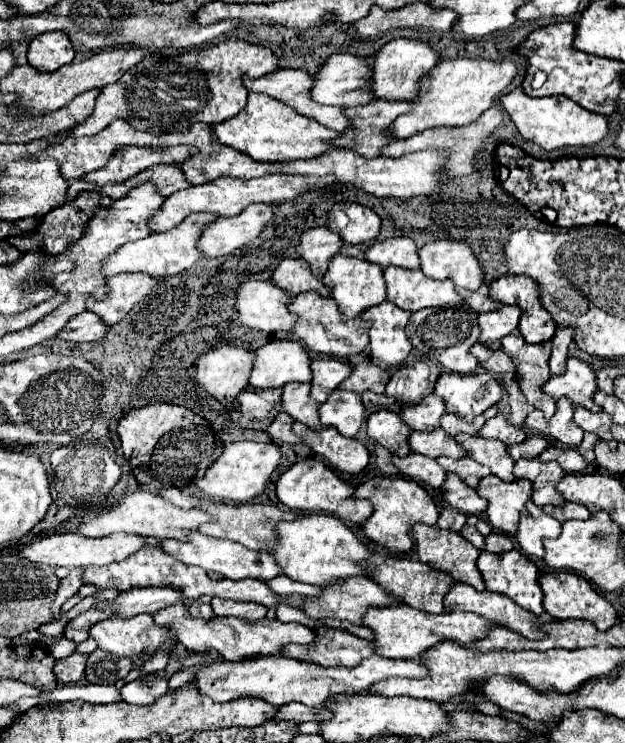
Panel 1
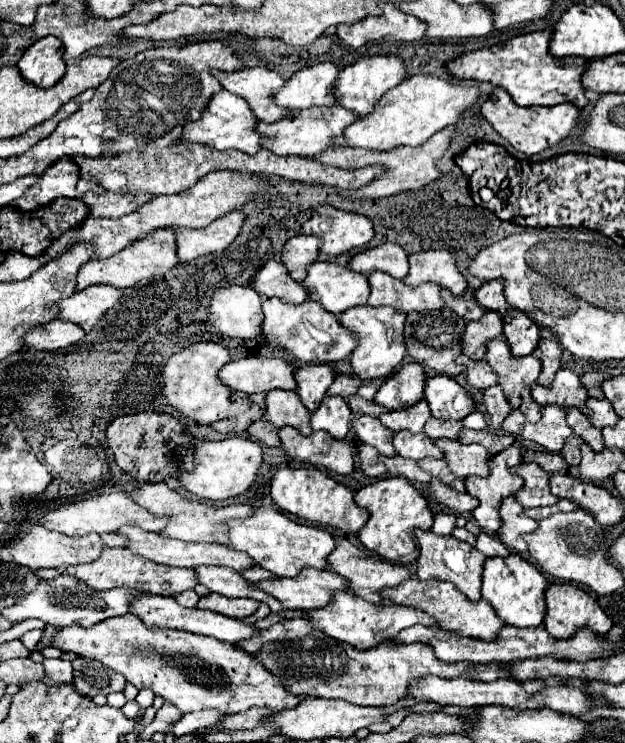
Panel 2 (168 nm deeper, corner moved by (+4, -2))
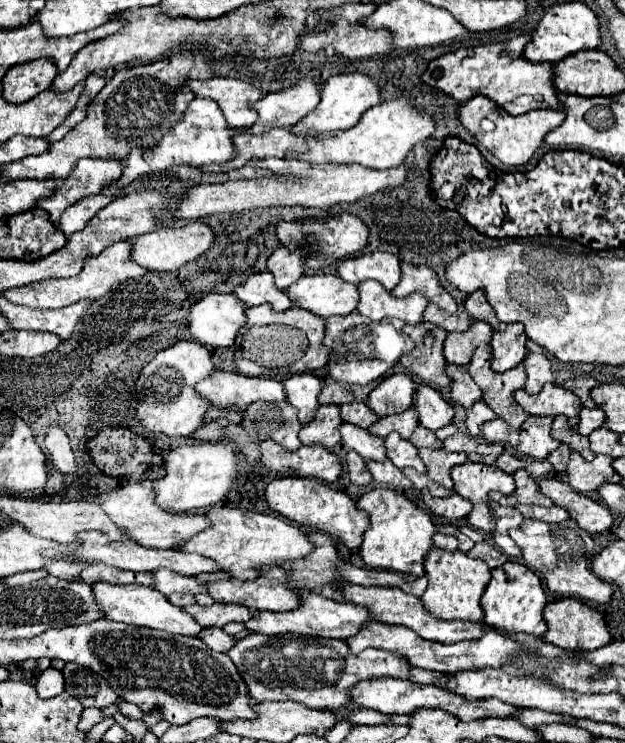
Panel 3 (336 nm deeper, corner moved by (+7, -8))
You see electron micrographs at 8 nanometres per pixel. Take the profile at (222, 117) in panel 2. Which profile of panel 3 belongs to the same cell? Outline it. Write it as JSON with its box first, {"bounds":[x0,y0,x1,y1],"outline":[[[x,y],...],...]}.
{"bounds":[105,99,239,195],"outline":[[[193,99],[193,103],[189,105],[189,111],[185,111],[181,123],[177,123],[177,127],[173,127],[173,131],[165,133],[163,139],[157,143],[157,147],[141,149],[141,151],[135,149],[127,157],[127,169],[123,171],[123,175],[119,179],[115,179],[105,191],[115,195],[123,187],[127,187],[131,181],[135,181],[137,177],[161,173],[173,165],[203,167],[203,165],[211,165],[211,163],[227,163],[237,157],[237,149],[233,145],[233,135],[237,135],[237,133],[239,133],[237,127],[229,127],[225,123],[223,113],[213,99]]]}

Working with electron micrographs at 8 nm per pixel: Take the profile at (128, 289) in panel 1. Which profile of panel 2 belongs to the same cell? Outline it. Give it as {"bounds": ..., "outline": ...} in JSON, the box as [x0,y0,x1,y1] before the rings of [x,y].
{"bounds":[58,285,122,331],"outline":[[[92,285],[84,291],[76,291],[72,297],[60,301],[58,319],[72,321],[84,331],[90,331],[96,321],[118,301],[120,295],[122,289],[114,289],[110,285]]]}

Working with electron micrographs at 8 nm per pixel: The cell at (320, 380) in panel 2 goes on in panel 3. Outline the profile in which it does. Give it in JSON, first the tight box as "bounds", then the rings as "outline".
{"bounds":[285,373,323,425],"outline":[[[309,373],[293,375],[285,381],[287,401],[299,411],[299,421],[303,425],[309,423],[309,419],[313,419],[313,415],[319,409],[317,397],[321,393],[321,387],[323,387],[323,381]]]}

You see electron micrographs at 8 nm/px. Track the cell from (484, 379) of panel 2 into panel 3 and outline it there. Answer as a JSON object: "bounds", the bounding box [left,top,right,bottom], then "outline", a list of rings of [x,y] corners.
{"bounds":[445,365,481,409],"outline":[[[447,365],[445,371],[453,379],[453,383],[451,383],[453,403],[463,405],[465,409],[469,409],[475,401],[481,399],[481,391],[479,391],[477,383],[471,379],[469,369],[465,365]]]}

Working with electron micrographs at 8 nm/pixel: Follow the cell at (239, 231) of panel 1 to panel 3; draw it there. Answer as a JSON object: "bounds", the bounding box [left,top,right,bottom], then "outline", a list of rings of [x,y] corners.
{"bounds":[129,221,215,271],"outline":[[[193,221],[181,229],[171,229],[171,227],[159,227],[153,233],[145,233],[139,237],[129,239],[133,241],[133,259],[141,263],[143,267],[151,271],[175,271],[181,265],[187,265],[195,261],[199,255],[203,255],[213,243],[215,243],[215,233],[211,231],[209,225],[201,221]]]}

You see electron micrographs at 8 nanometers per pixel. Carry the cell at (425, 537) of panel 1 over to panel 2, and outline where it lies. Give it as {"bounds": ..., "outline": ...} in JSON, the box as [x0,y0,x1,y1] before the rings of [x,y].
{"bounds":[416,531,486,601],"outline":[[[416,531],[416,539],[420,545],[420,557],[416,561],[416,575],[420,581],[428,581],[428,579],[436,579],[436,581],[450,581],[456,585],[456,589],[460,589],[460,593],[464,593],[470,601],[480,601],[480,587],[482,587],[482,565],[486,561],[486,557],[472,547],[470,543],[458,541],[456,537],[444,537],[444,535],[436,535],[432,531]]]}

